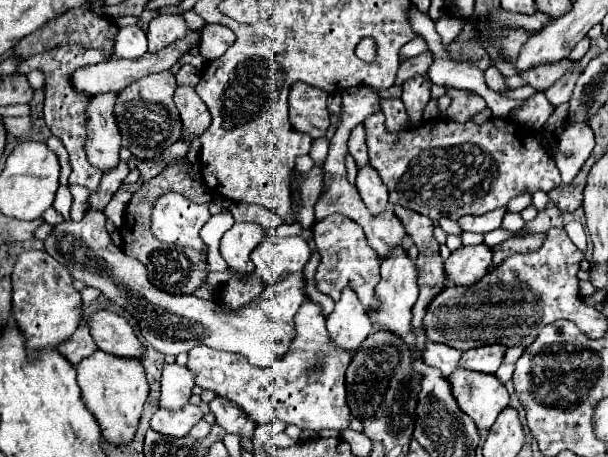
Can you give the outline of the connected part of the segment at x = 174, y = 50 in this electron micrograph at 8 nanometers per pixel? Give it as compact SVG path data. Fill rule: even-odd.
M189 32L185 38L179 38L177 42L169 44L167 48L163 48L161 52L157 54L143 54L141 58L137 60L123 60L123 58L111 58L107 62L99 62L99 64L93 64L93 66L83 66L83 68L77 68L73 74L71 74L71 80L73 80L73 88L77 90L77 94L87 94L89 98L95 98L97 94L105 94L105 92L117 92L117 90L123 90L125 86L129 86L131 82L147 76L147 74L153 74L153 72L163 72L163 70L169 70L179 58L181 54L189 52L193 46L197 46L201 40L201 32Z

